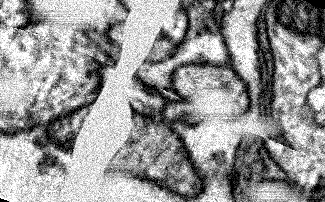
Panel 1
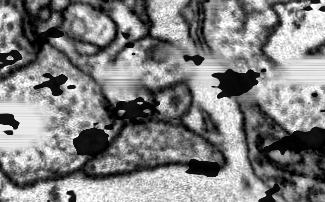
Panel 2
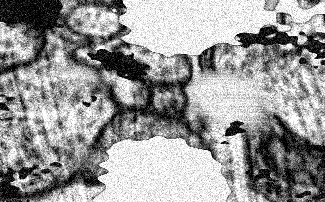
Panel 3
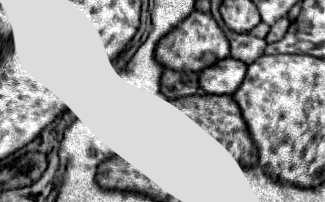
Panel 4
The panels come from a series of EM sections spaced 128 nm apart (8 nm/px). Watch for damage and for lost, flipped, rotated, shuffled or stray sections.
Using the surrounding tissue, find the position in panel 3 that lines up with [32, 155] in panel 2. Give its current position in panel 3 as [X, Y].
[33, 156]

